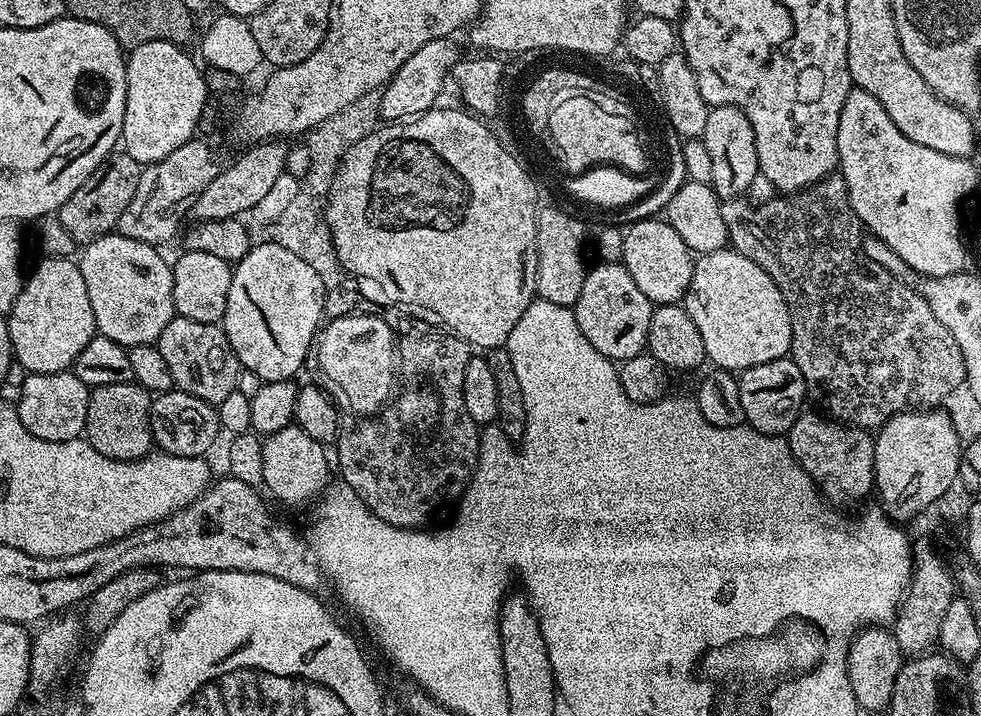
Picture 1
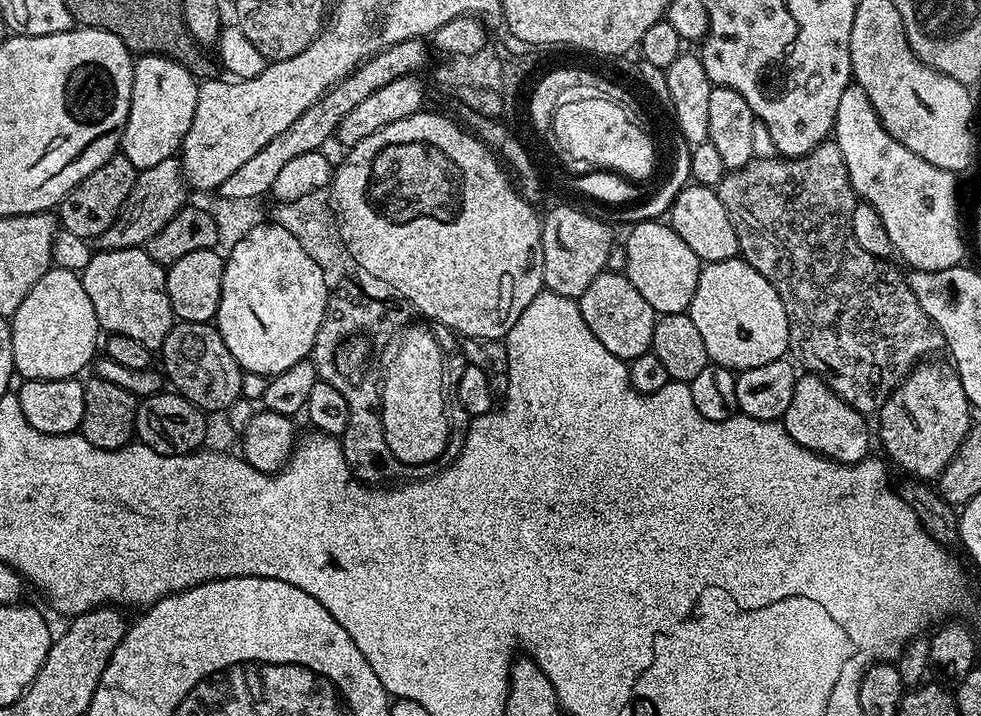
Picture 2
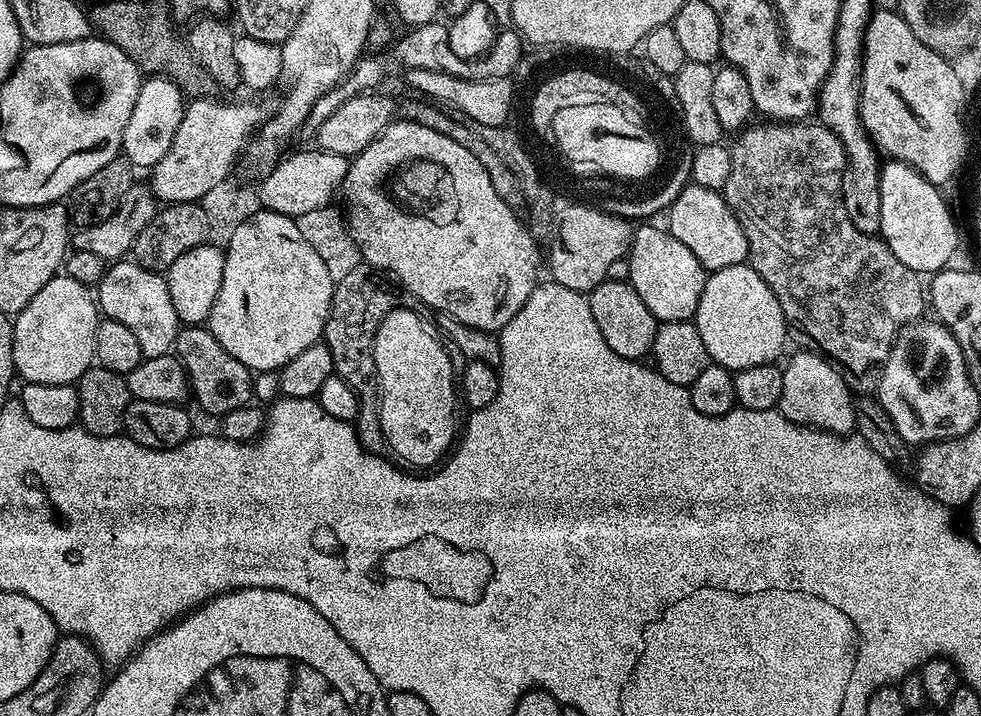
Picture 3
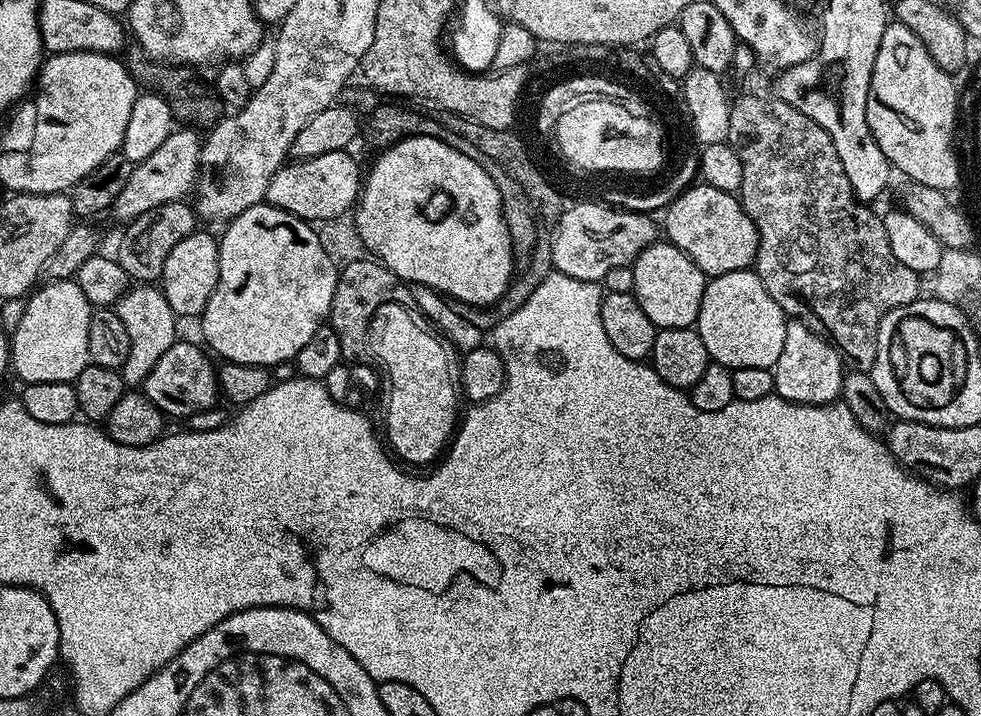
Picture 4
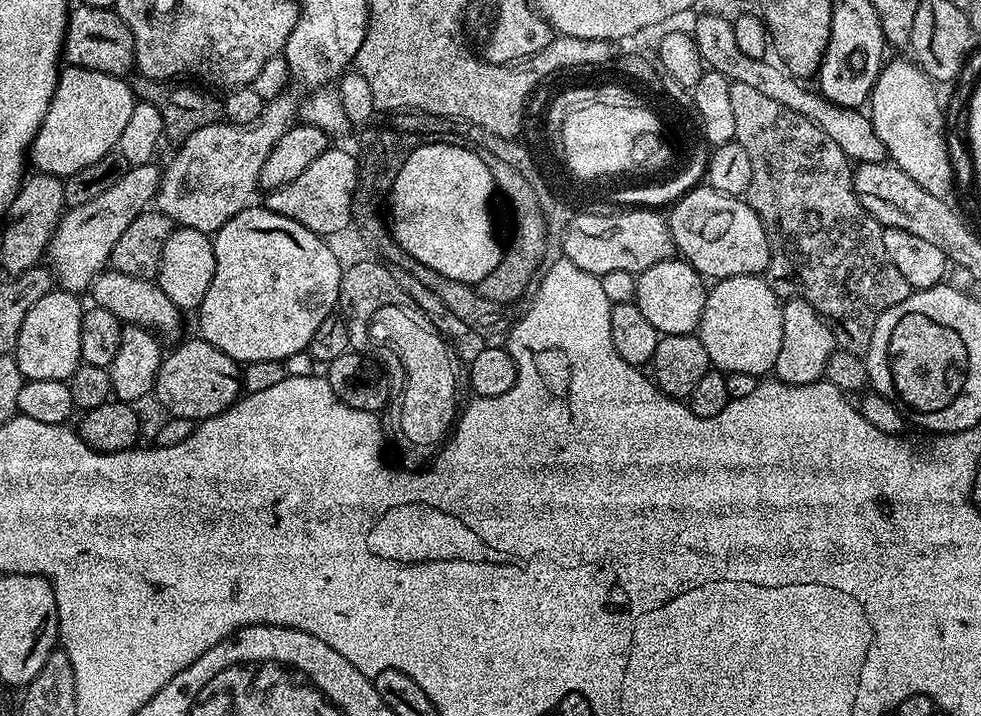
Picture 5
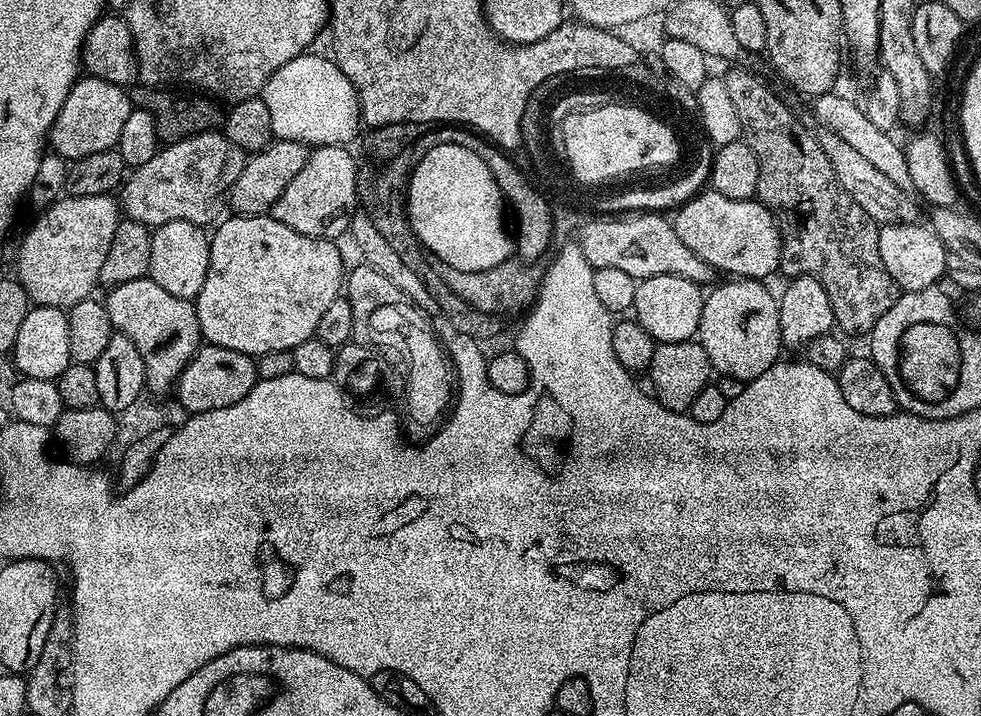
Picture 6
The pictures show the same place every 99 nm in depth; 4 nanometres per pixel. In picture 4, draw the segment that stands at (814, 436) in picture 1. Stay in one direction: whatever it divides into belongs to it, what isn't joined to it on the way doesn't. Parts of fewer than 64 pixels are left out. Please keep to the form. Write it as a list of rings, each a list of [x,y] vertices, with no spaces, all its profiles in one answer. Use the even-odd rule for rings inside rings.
[[[789,319],[786,342],[774,369],[775,395],[799,404],[831,404],[841,399],[846,361],[831,340],[810,330],[801,320]]]

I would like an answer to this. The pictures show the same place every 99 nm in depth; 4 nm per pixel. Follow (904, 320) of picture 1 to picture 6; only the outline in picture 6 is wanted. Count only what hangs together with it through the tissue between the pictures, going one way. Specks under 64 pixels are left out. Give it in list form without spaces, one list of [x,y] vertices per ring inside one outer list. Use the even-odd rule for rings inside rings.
[[[742,66],[729,67],[732,69],[725,71],[723,78],[726,90],[734,101],[734,110],[738,110],[742,139],[758,158],[758,190],[755,199],[772,211],[776,225],[780,227],[779,271],[785,272],[788,278],[813,276],[822,282],[832,303],[835,327],[841,328],[841,333],[849,332],[852,336],[871,333],[878,318],[882,318],[882,314],[894,306],[898,295],[894,278],[886,274],[886,266],[882,266],[882,254],[878,254],[880,228],[839,184],[830,159],[826,158],[819,145],[817,133],[812,133],[754,73],[738,67]]]

